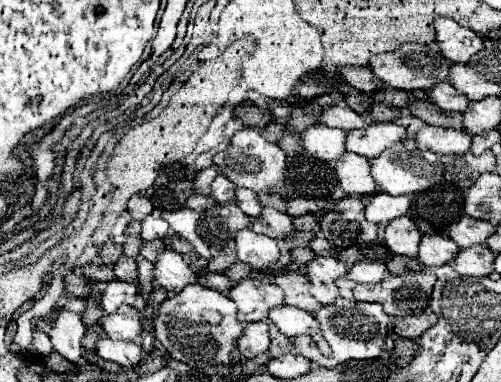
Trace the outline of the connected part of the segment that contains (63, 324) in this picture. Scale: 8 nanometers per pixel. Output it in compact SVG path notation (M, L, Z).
M62 310L56 318L56 322L46 322L44 326L46 334L50 336L52 340L52 346L58 354L62 354L66 360L70 360L72 364L80 364L84 362L84 356L82 356L82 336L86 332L82 320L78 314L74 312L68 312L68 310Z

